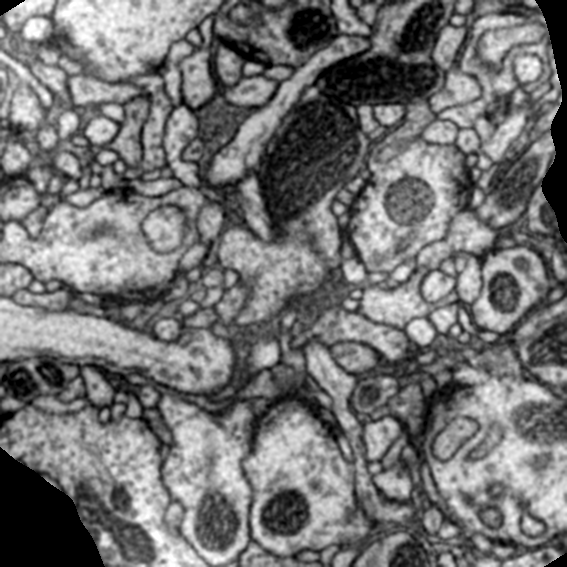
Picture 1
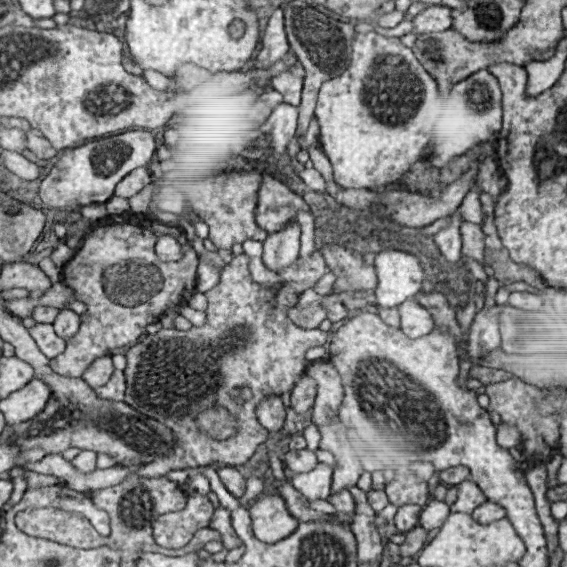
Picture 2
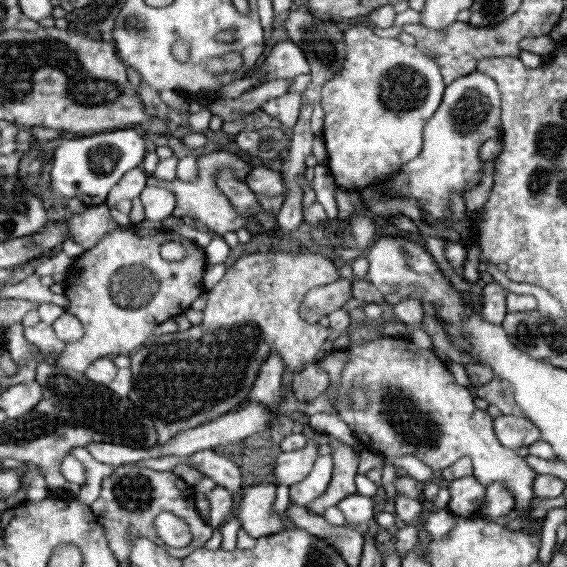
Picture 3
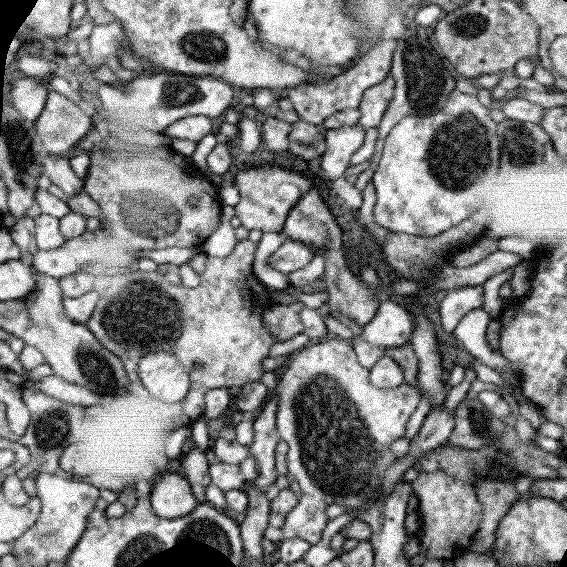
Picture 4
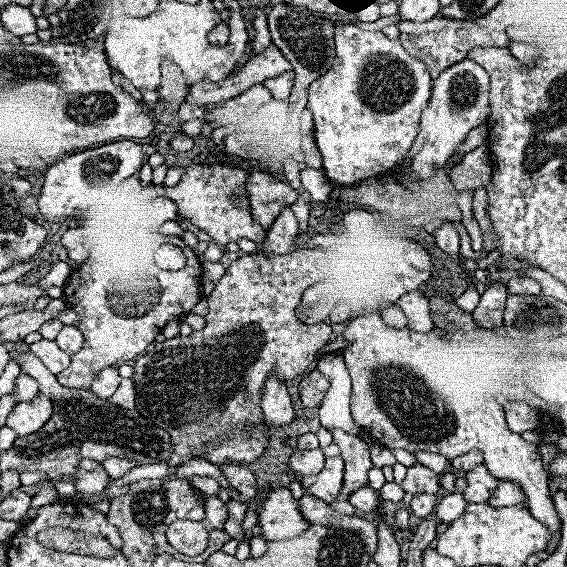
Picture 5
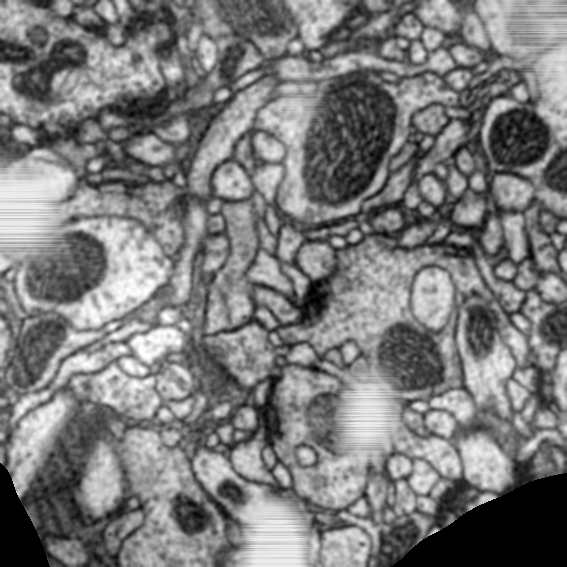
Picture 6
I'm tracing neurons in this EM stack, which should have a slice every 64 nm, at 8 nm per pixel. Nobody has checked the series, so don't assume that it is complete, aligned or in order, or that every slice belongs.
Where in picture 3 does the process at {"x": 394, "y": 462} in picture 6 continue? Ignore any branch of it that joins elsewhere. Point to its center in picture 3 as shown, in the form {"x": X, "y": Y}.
{"x": 67, "y": 328}

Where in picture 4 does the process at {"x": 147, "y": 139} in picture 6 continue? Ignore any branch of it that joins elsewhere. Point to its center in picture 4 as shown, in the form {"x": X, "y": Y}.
{"x": 456, "y": 304}

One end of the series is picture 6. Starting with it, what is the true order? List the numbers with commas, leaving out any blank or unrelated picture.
6, 4, 2, 5, 3, 1

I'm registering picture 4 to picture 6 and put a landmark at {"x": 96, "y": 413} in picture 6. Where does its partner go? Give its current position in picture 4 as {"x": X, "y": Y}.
{"x": 337, "y": 62}

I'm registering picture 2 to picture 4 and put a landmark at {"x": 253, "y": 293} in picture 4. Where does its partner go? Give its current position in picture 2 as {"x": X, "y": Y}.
{"x": 260, "y": 305}

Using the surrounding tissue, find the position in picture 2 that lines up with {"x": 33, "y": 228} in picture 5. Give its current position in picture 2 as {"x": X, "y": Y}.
{"x": 37, "y": 212}

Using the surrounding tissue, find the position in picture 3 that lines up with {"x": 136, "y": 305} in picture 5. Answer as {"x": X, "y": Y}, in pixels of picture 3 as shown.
{"x": 135, "y": 296}

